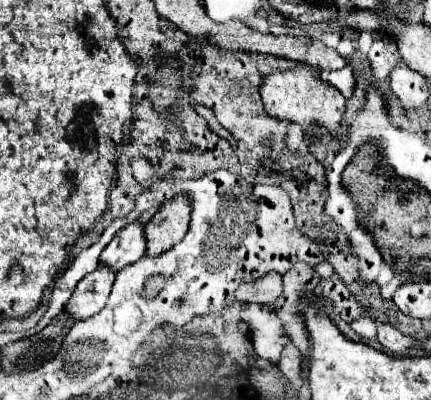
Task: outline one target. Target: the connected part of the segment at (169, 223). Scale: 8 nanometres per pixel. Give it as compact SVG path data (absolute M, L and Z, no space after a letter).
M180 194L172 198L172 202L164 204L146 224L144 236L146 236L146 256L158 256L172 246L176 246L190 222L190 200L188 196Z

